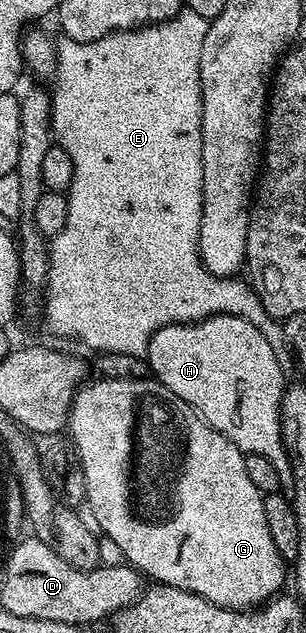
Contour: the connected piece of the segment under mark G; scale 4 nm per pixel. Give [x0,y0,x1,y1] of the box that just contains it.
[67,377,287,611]

